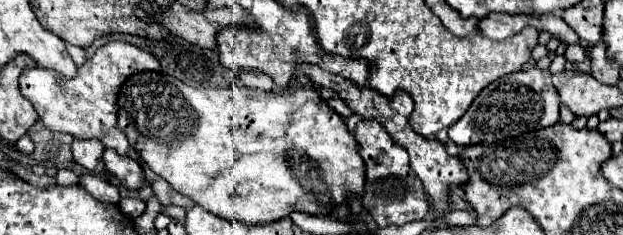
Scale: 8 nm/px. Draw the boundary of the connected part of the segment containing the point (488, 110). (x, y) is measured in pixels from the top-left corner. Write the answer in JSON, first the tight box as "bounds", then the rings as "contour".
{"bounds":[448,67,560,147],"contour":[[[532,67],[528,71],[502,77],[502,81],[494,81],[494,85],[482,89],[482,93],[474,99],[474,105],[470,105],[470,109],[448,129],[448,137],[458,147],[504,141],[558,123],[558,107],[560,97],[552,85],[550,71]]]}

